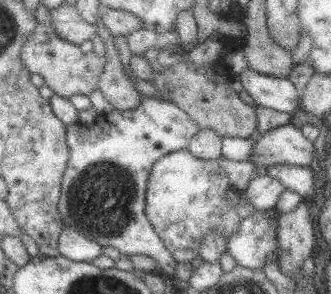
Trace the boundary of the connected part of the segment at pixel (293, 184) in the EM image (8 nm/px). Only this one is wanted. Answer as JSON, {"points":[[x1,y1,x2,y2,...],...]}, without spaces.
{"points":[[270,165,268,175,282,182,285,190,292,190,303,197,313,197,315,193,315,171,308,166]]}

